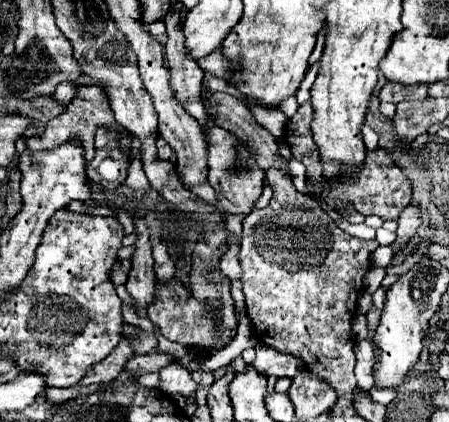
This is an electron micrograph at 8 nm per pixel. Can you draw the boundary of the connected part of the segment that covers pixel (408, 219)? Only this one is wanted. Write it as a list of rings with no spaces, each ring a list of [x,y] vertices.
[[[409,204],[409,206],[401,212],[401,218],[399,218],[397,222],[399,222],[397,240],[393,242],[393,252],[395,252],[395,254],[401,250],[403,244],[409,242],[409,238],[415,234],[415,230],[417,230],[417,226],[419,226],[419,212],[417,212],[417,208],[413,208],[413,204]]]

